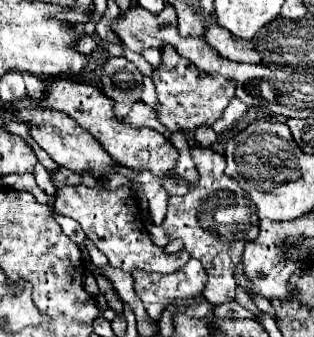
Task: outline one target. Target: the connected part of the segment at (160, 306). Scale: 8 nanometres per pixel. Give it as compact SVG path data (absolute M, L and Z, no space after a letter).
M190 259L184 269L172 275L140 273L132 271L136 295L142 299L148 315L158 321L160 313L168 307L172 299L192 299L202 293L206 273L200 261Z

